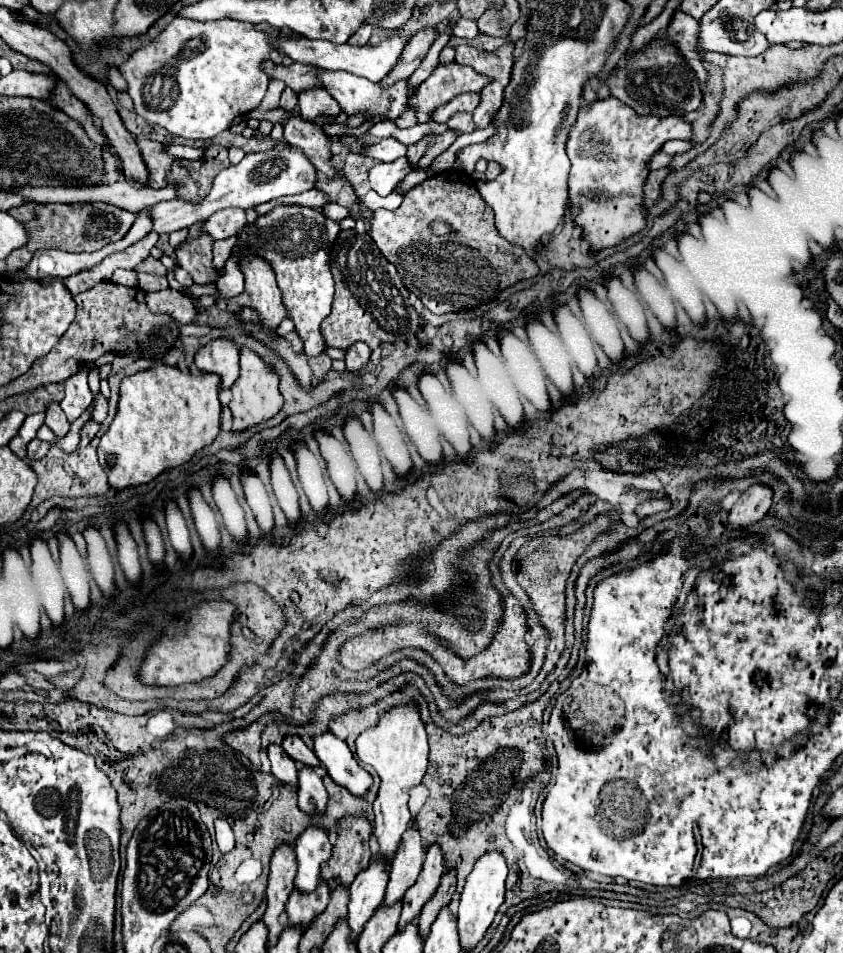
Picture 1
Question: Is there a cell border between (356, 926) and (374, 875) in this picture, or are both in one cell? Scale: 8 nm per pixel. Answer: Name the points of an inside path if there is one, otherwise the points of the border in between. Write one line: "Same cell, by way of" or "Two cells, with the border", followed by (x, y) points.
Same cell, by way of (358, 901)

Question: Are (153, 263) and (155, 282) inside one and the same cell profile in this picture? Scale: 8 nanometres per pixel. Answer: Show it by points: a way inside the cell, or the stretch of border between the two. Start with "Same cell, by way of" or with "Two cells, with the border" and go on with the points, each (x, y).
Two cells, with the border (135, 270), (144, 273), (149, 273), (155, 276), (166, 276)

